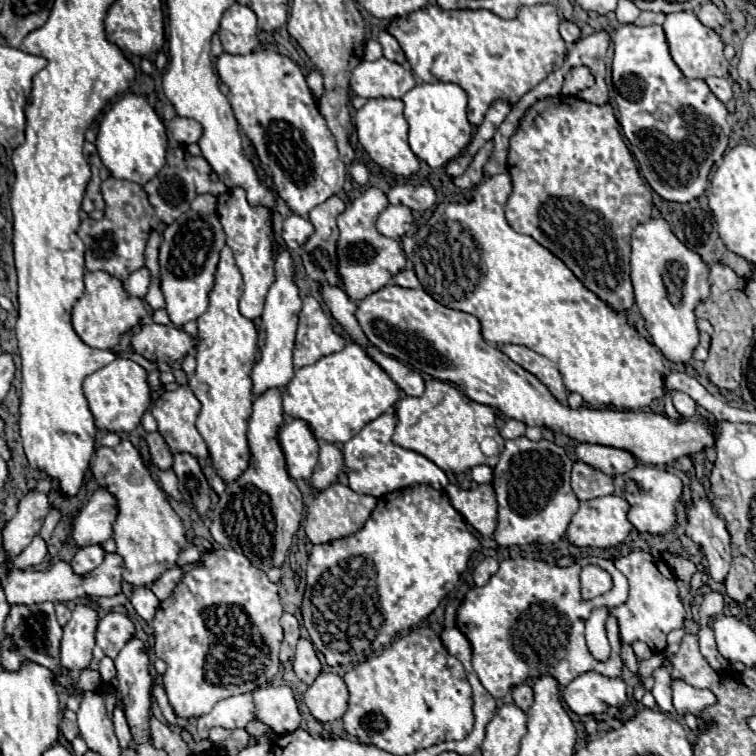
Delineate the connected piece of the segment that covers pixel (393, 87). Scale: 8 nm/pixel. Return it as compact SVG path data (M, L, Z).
M380 57L376 61L362 61L350 79L350 87L356 95L364 99L376 97L402 97L416 85L410 69L400 63Z

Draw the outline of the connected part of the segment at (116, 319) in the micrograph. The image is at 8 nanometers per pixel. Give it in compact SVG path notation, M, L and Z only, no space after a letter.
M88 271L84 277L84 283L86 283L86 291L72 309L74 331L90 347L114 349L118 345L120 337L124 333L128 333L134 325L138 325L148 315L148 309L144 307L144 301L140 297L126 293L120 279L116 279L104 271L96 271L96 273Z

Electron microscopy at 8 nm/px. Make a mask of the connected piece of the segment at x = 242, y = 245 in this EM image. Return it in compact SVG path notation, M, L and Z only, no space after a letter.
M234 187L230 189L230 199L222 199L218 209L220 223L226 233L226 243L234 251L236 265L240 267L240 273L244 277L244 293L240 297L240 313L254 321L262 315L264 299L268 293L268 287L272 285L274 271L272 271L272 243L268 243L268 211L256 211L246 201L244 189Z

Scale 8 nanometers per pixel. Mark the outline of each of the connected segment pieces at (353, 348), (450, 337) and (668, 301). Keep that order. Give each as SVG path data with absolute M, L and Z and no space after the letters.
M352 343L338 353L318 359L314 365L298 369L282 389L282 399L286 415L308 421L318 439L342 445L366 423L392 409L400 399L400 389L362 345Z
M388 283L380 291L368 295L364 301L360 301L356 319L368 337L372 345L376 345L382 353L392 355L400 359L402 363L410 365L416 371L428 373L434 379L454 383L458 389L462 389L472 401L490 405L494 409L500 409L504 415L518 419L526 425L538 425L538 427L550 427L552 431L564 433L576 441L582 443L596 443L596 445L608 445L608 447L620 447L630 451L636 459L650 463L650 465L666 465L672 463L680 457L696 455L702 453L708 447L714 447L716 443L716 421L706 419L706 421L670 421L666 415L660 413L644 413L644 411L616 411L616 409L590 409L590 407L580 407L580 409L570 409L560 405L554 395L546 389L544 383L540 383L532 373L522 369L518 363L514 363L508 355L504 355L496 345L490 345L484 341L480 333L480 321L474 315L444 307L438 303L432 295L428 295L422 287L416 289L406 289L394 283Z
M650 219L648 223L638 225L632 231L632 285L636 295L636 305L640 309L640 315L646 321L646 331L652 337L652 343L662 351L662 355L672 363L688 363L692 359L692 351L698 345L700 333L696 327L696 315L694 307L704 301L710 295L710 269L702 261L702 257L694 251L690 251L684 243L676 239L676 235L670 231L668 223L664 219Z

